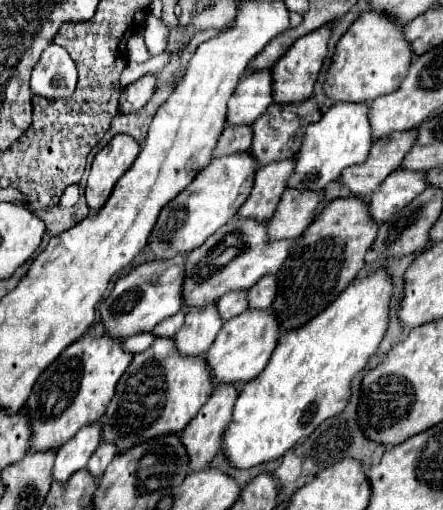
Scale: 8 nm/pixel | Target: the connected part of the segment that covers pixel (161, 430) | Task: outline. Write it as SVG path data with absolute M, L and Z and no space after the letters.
M156 337L154 343L134 355L130 367L122 375L122 379L116 385L116 395L112 397L102 421L102 439L114 441L118 445L118 451L126 451L128 447L134 447L146 439L170 433L170 431L182 431L192 417L200 411L200 407L208 401L208 397L214 391L212 383L212 371L208 371L208 363L204 363L204 357L200 355L180 355L176 341L170 337Z

